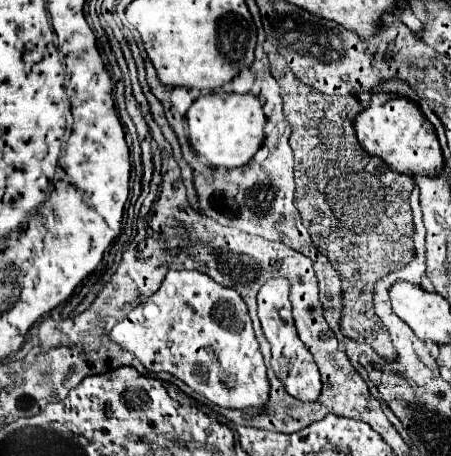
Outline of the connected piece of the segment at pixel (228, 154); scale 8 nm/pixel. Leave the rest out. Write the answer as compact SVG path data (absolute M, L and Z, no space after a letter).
M211 92L201 94L187 110L187 132L193 150L213 168L239 168L247 164L261 148L265 138L263 104L253 94Z

